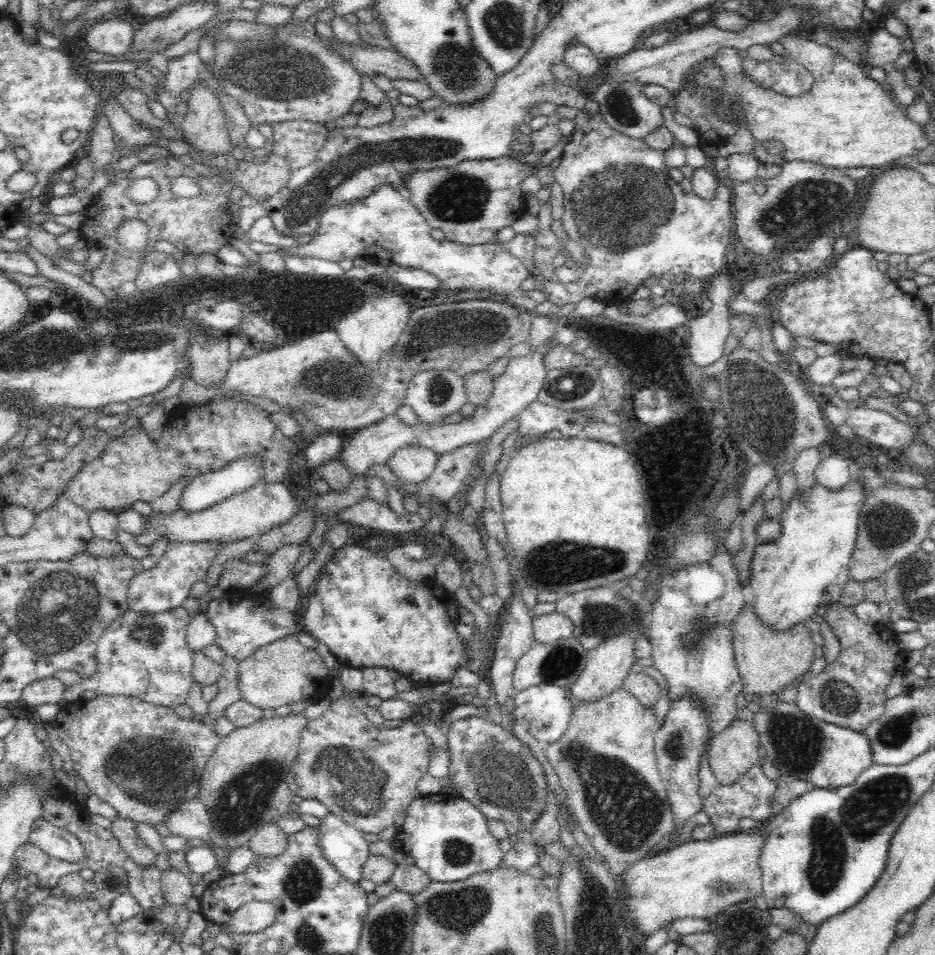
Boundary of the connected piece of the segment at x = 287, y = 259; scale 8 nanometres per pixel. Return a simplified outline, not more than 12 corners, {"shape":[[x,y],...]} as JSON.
{"shape":[[284,253],[292,274],[334,278],[345,274],[339,262]]}

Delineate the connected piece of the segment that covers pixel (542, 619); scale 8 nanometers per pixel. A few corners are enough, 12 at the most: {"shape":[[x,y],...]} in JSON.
{"shape":[[554,612],[533,617],[536,642],[573,637],[573,623]]}

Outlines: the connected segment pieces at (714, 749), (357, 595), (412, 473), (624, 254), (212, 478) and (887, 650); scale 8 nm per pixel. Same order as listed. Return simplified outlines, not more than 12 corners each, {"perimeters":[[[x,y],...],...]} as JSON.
{"perimeters":[[[734,719],[709,748],[720,784],[759,763],[759,734]],[[348,543],[304,631],[343,667],[448,683],[459,604]],[[423,446],[399,448],[388,467],[400,479],[419,483],[439,455]],[[572,120],[562,225],[570,300],[618,305],[664,273],[726,268],[730,183],[685,194],[665,154]],[[238,458],[199,474],[179,509],[200,512],[263,482],[262,462]],[[840,602],[836,662],[798,684],[808,716],[863,732],[906,670],[892,628]]]}

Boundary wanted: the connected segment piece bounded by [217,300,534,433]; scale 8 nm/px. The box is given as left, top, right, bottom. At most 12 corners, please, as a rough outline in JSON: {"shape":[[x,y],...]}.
{"shape":[[494,300],[413,308],[375,365],[326,330],[230,364],[217,390],[353,433],[418,372],[463,379],[528,340]]}

